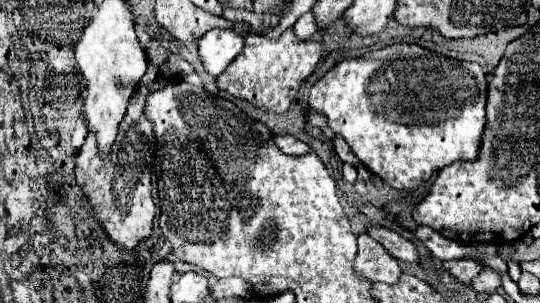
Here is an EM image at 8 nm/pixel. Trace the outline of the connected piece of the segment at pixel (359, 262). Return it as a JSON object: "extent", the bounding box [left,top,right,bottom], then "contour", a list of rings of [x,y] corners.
{"extent":[356,234,400,284],"contour":[[[368,234],[358,236],[358,256],[356,256],[356,272],[364,276],[368,282],[384,282],[396,284],[400,278],[398,262],[384,250],[382,244],[376,244]]]}

